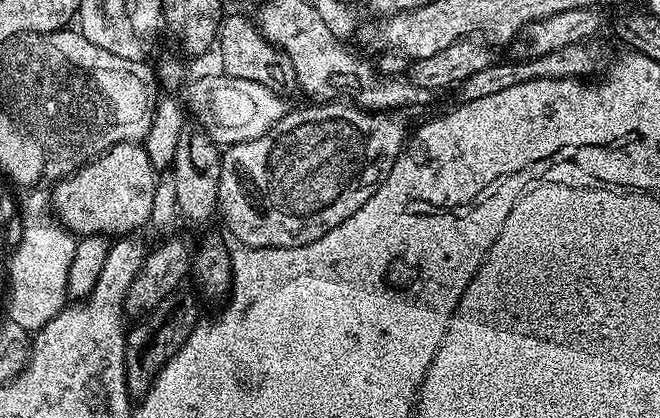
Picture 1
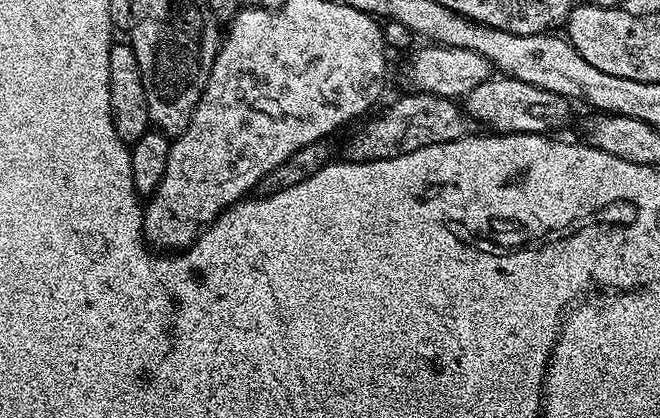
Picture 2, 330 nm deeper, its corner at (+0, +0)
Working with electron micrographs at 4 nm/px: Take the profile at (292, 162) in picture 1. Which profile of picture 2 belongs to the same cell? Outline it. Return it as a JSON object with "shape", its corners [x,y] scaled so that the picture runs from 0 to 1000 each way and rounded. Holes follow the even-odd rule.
{"shape":[[[752,177],[745,189],[718,206],[712,220],[702,232],[700,258],[705,270],[718,289],[727,297],[747,297],[753,318],[765,316],[815,316],[820,321],[841,318],[841,306],[848,306],[867,278],[868,242],[855,230],[836,222],[833,215],[818,213],[815,206],[803,203],[802,196],[791,196],[777,189],[773,179]]]}

